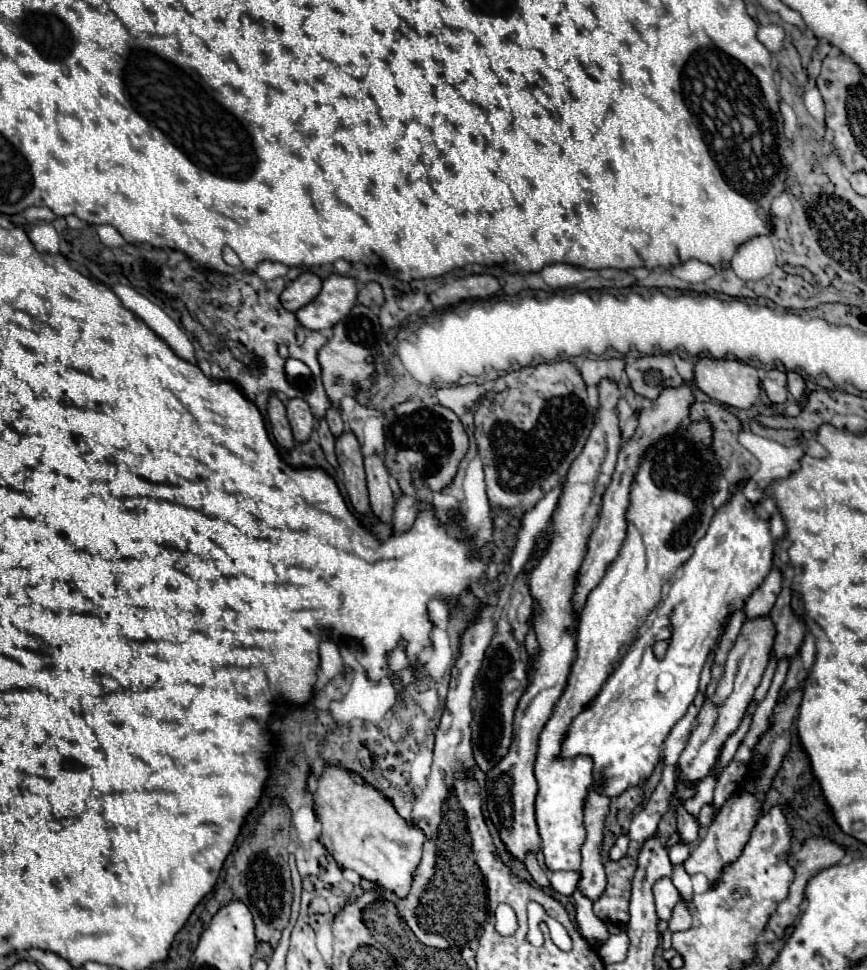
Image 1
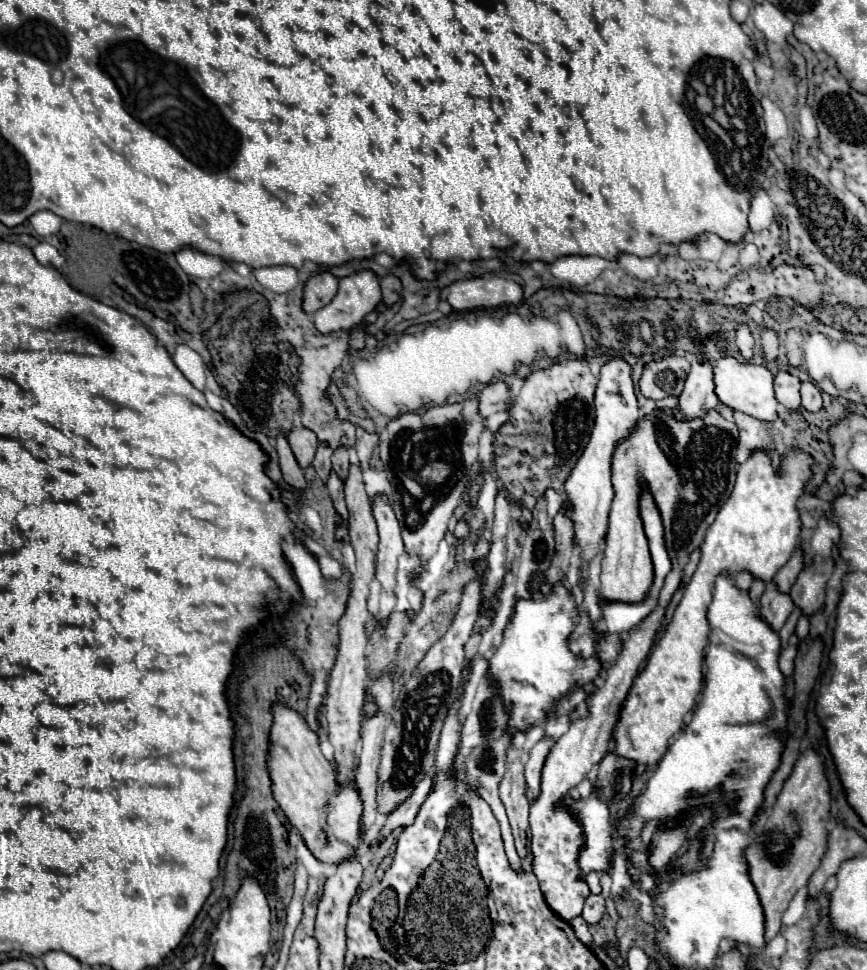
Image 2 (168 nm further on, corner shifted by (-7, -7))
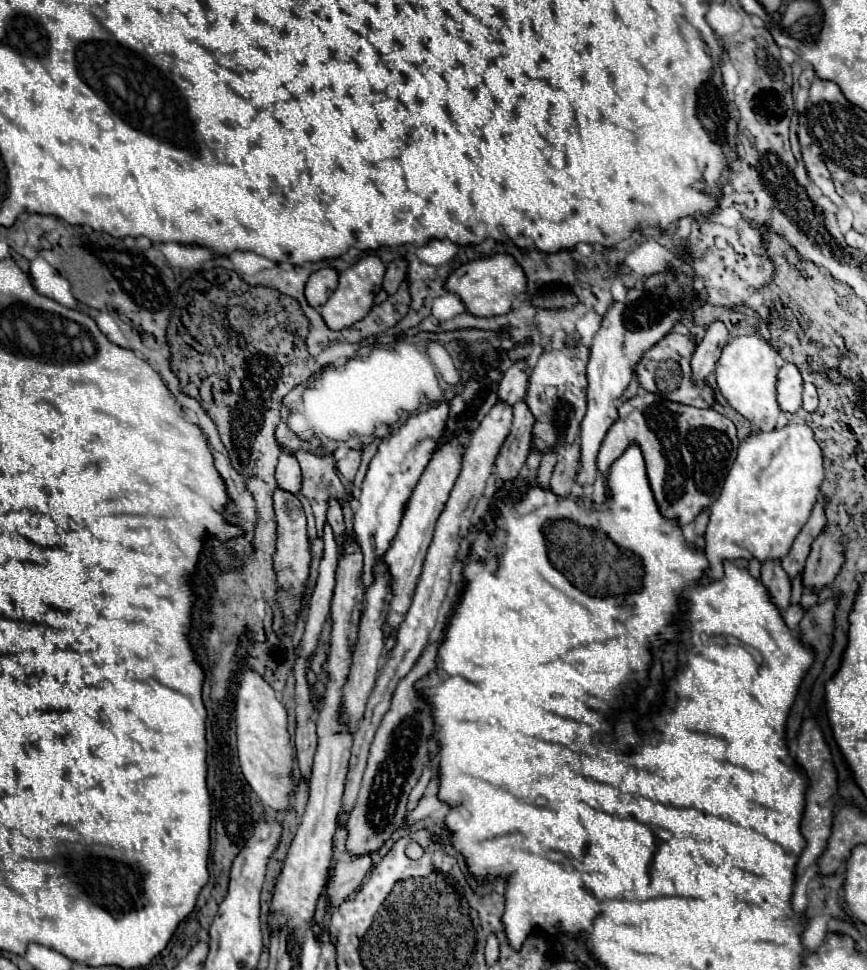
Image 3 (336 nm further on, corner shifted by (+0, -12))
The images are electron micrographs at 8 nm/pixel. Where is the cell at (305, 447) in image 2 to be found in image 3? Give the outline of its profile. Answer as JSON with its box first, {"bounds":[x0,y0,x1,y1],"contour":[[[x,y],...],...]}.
{"bounds":[275,453,301,493],"contour":[[[281,453],[279,455],[279,465],[277,465],[277,473],[275,473],[275,479],[277,479],[277,487],[285,489],[285,491],[291,491],[291,493],[299,493],[301,489],[301,467],[299,467],[299,461],[293,453]]]}

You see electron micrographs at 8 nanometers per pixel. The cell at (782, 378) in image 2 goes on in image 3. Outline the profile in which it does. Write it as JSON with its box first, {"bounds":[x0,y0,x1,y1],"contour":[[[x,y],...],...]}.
{"bounds":[777,363,803,413],"contour":[[[787,363],[779,369],[777,375],[777,403],[785,413],[795,413],[801,407],[801,389],[803,381],[795,365]]]}

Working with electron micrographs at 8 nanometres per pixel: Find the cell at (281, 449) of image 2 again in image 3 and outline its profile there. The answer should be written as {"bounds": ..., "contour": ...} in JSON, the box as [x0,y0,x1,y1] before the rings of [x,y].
{"bounds":[273,489,311,621],"contour":[[[275,489],[273,493],[275,499],[275,515],[277,515],[277,551],[275,551],[275,567],[277,567],[277,583],[279,583],[279,593],[277,601],[283,611],[283,617],[287,621],[295,621],[299,613],[299,599],[301,593],[307,587],[309,579],[309,563],[311,563],[311,551],[309,551],[309,539],[305,539],[307,527],[305,527],[305,513],[303,505],[297,499],[297,495],[285,491],[285,489]]]}

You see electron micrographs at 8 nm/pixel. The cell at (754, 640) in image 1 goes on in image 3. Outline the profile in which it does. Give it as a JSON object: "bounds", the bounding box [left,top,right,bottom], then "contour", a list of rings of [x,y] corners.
{"bounds":[761,561,791,613],"contour":[[[767,561],[761,567],[761,583],[765,585],[773,605],[783,613],[789,607],[789,597],[791,597],[791,581],[781,569],[779,561]]]}

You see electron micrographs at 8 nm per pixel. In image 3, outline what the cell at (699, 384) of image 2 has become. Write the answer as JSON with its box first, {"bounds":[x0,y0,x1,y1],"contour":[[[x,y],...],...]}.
{"bounds":[691,321,729,387],"contour":[[[713,321],[707,327],[705,337],[695,345],[695,351],[691,357],[691,375],[693,375],[693,383],[697,387],[707,385],[707,379],[713,373],[713,367],[721,355],[721,349],[727,343],[729,343],[727,327],[721,321]]]}

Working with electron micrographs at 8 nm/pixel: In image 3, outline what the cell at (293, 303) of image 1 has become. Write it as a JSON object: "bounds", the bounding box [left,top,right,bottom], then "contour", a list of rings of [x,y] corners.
{"bounds":[305,267,337,307],"contour":[[[325,267],[325,269],[319,269],[315,273],[311,273],[307,285],[305,285],[305,297],[307,297],[307,303],[311,307],[319,307],[323,305],[329,295],[335,291],[337,287],[337,271],[331,269],[331,267]]]}

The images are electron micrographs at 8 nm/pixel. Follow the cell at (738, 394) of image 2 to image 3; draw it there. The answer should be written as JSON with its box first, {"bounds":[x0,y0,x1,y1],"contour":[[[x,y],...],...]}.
{"bounds":[715,335,781,431],"contour":[[[739,335],[731,339],[731,343],[723,349],[715,365],[717,387],[725,397],[725,401],[761,431],[773,431],[777,425],[777,417],[781,413],[775,401],[775,379],[777,379],[775,355],[777,353],[771,349],[771,345],[761,337]]]}

